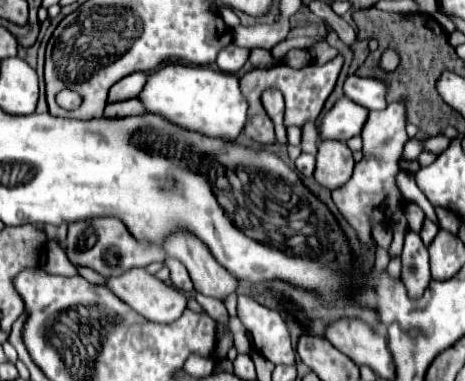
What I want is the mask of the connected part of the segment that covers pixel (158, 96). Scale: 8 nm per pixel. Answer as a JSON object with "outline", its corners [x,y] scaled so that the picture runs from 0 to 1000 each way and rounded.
{"outline":[[[359,168],[346,184],[316,199],[316,220],[299,247],[316,294],[346,299],[368,320],[381,320],[394,336],[411,336],[437,346],[445,357],[471,362],[510,362],[531,320],[535,273],[514,231],[514,205],[488,189],[428,178],[428,173],[394,173],[394,168]]]}

